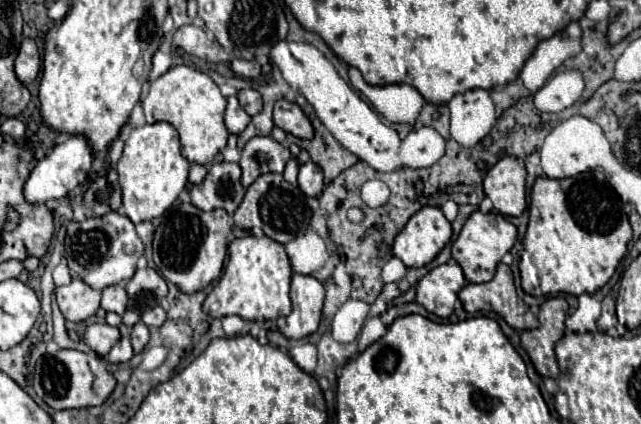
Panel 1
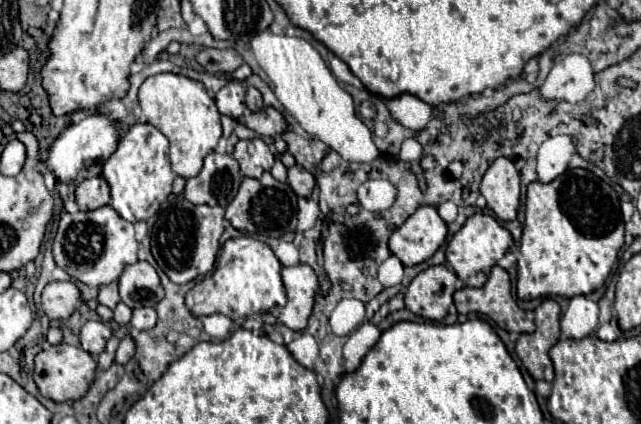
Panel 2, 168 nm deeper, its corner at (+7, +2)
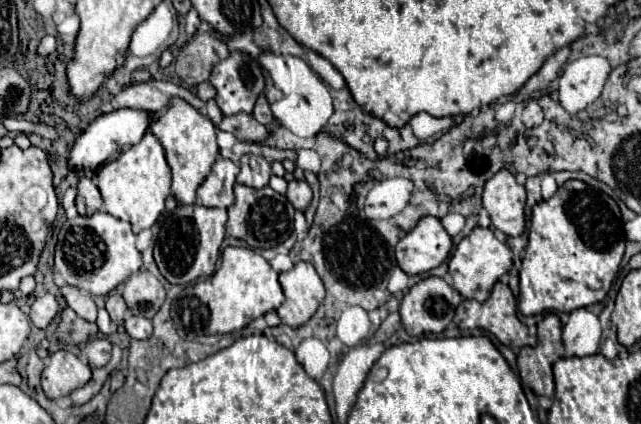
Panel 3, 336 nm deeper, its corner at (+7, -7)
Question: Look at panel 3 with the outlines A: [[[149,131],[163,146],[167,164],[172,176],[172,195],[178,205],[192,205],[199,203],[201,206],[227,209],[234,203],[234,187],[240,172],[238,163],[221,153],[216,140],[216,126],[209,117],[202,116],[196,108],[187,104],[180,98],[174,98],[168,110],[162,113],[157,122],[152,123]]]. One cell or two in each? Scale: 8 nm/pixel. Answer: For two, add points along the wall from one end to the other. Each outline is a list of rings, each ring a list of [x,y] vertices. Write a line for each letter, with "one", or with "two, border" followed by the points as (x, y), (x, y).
A: two, border (221, 154), (214, 160), (210, 172), (197, 188), (197, 202)

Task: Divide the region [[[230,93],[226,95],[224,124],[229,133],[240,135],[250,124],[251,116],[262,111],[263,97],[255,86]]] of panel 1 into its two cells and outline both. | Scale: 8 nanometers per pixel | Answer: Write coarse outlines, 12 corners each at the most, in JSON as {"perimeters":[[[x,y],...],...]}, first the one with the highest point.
{"perimeters":[[[255,86],[236,94],[248,115],[262,111],[263,97]],[[237,94],[226,95],[224,124],[240,135],[250,124]]]}

